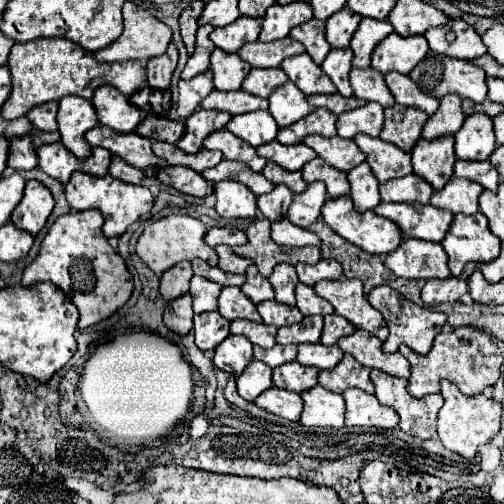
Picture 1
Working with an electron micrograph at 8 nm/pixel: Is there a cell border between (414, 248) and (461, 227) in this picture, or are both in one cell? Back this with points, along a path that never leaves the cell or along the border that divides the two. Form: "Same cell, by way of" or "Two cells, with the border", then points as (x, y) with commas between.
Two cells, with the border (441, 243), (442, 247), (444, 248), (444, 251), (446, 251), (448, 256), (447, 264), (450, 268), (451, 276)

